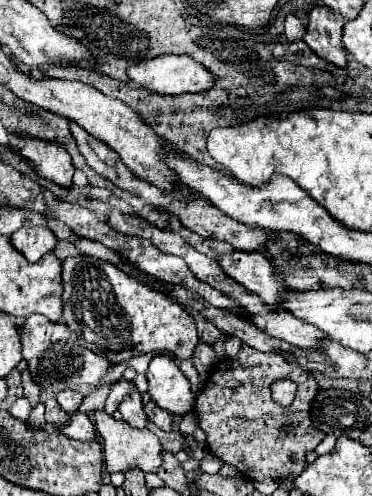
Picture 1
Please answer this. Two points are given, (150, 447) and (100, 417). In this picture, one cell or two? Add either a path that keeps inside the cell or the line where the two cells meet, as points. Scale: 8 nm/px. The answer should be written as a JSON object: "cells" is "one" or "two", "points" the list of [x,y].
{"cells":"one","points":[[128,437]]}

